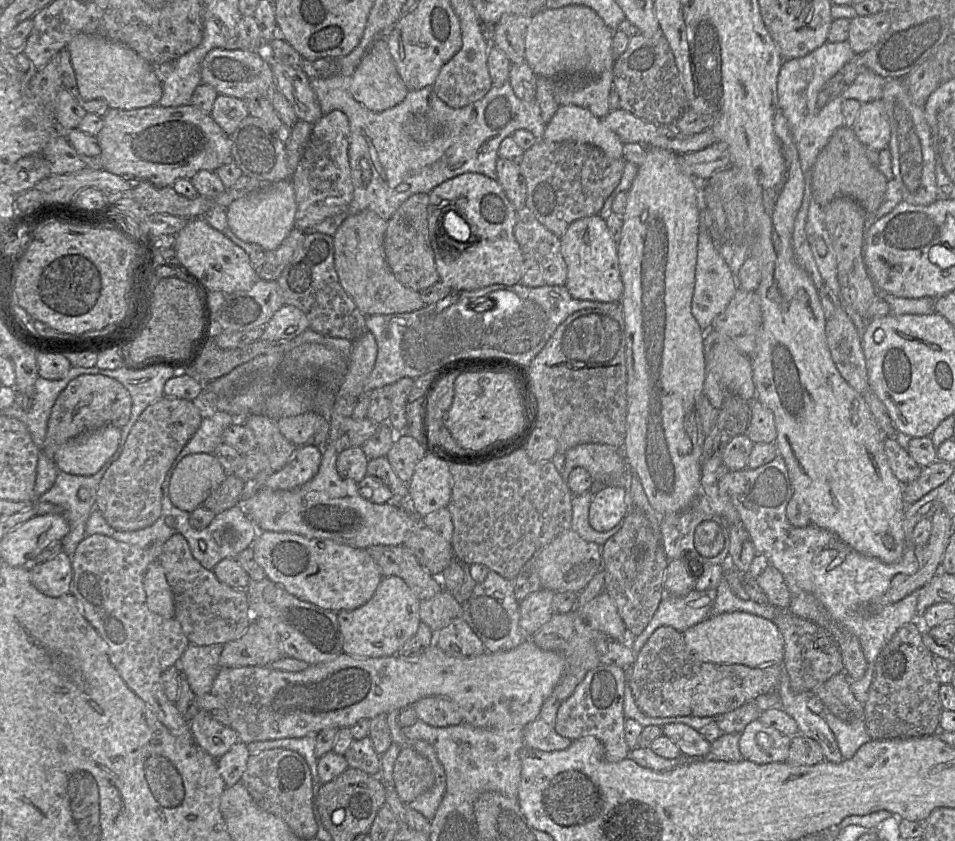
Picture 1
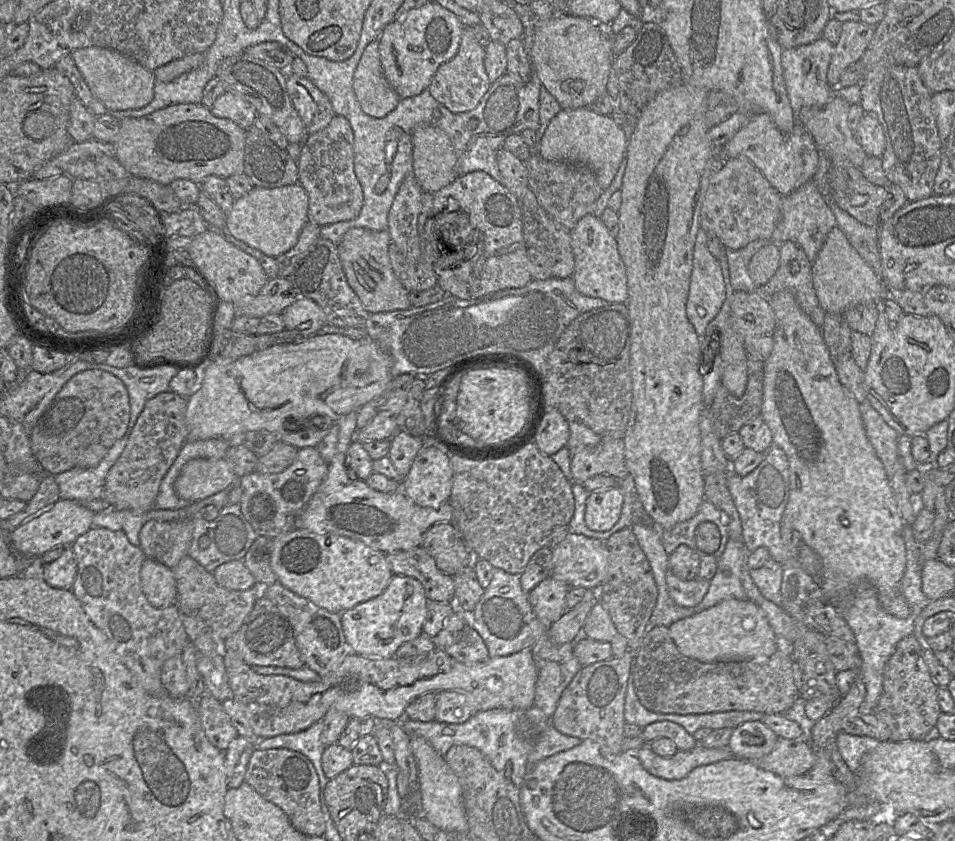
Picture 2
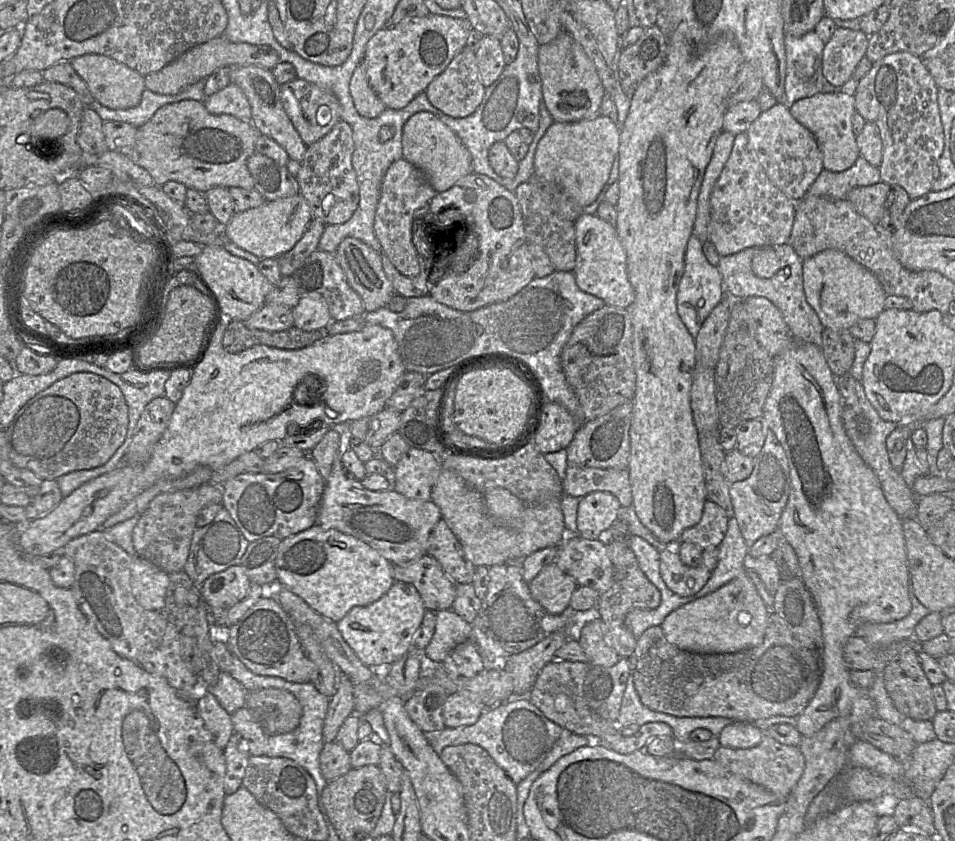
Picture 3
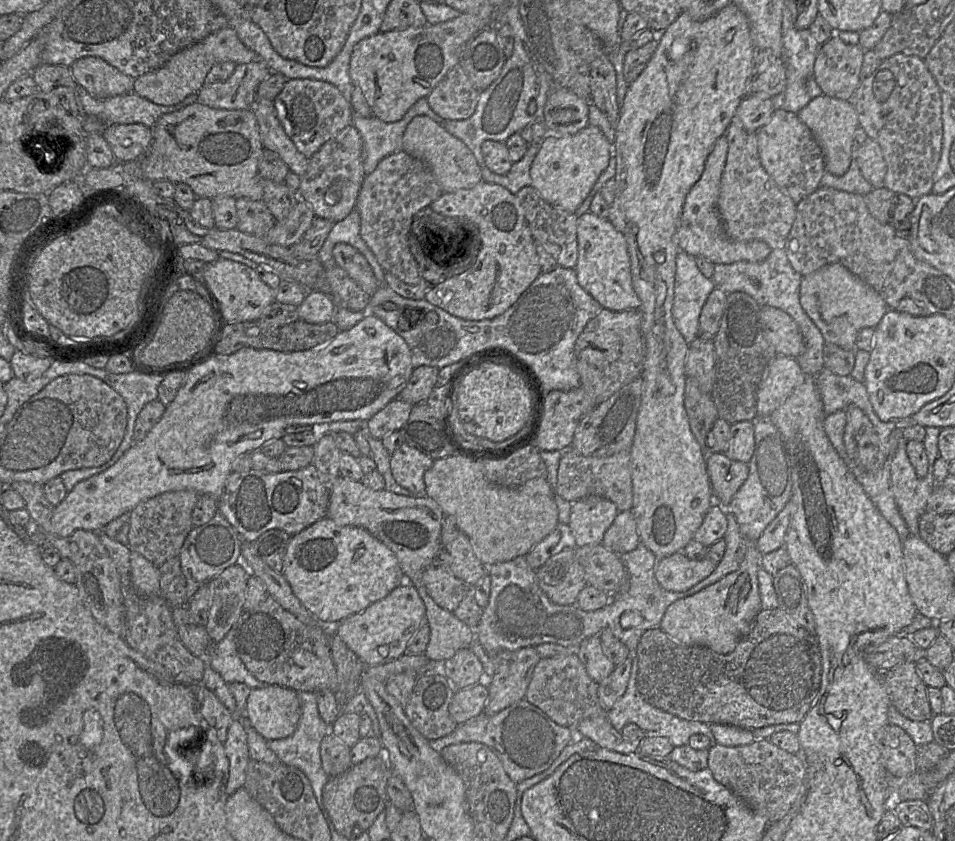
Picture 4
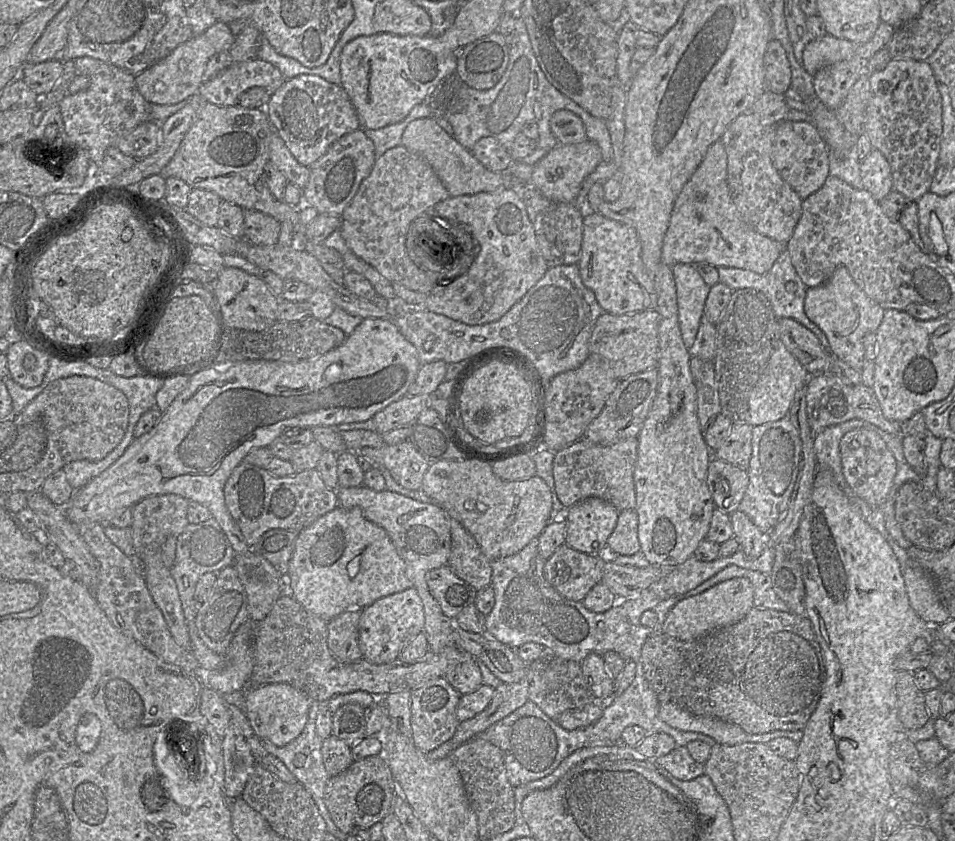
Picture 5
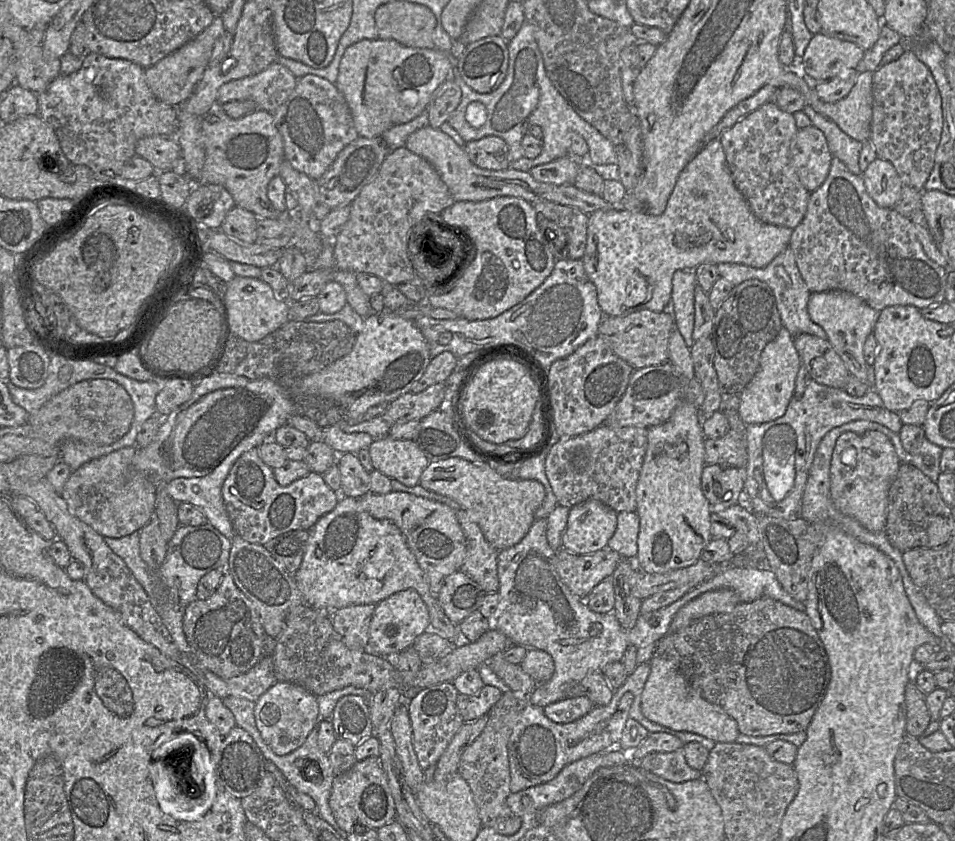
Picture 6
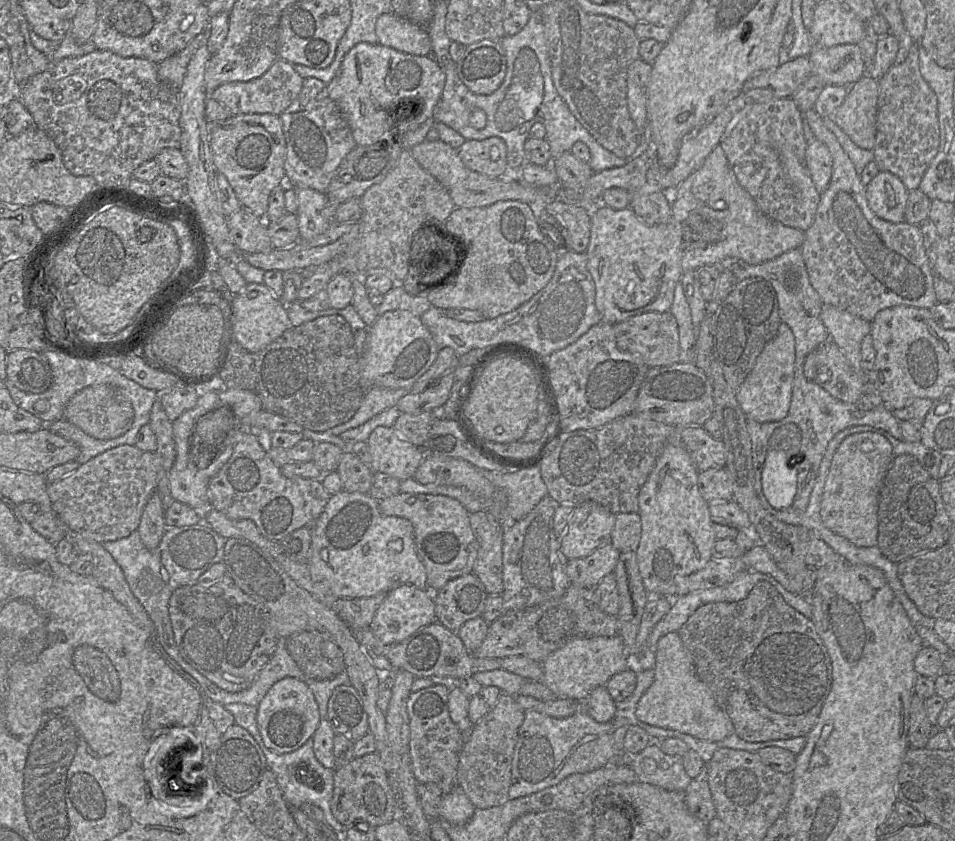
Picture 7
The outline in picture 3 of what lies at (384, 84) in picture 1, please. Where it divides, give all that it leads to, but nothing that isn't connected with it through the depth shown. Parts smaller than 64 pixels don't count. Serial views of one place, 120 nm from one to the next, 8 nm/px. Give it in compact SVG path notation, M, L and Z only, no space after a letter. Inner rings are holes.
M363 62L356 67L351 81L350 92L358 113L366 118L376 118L387 108L369 84Z

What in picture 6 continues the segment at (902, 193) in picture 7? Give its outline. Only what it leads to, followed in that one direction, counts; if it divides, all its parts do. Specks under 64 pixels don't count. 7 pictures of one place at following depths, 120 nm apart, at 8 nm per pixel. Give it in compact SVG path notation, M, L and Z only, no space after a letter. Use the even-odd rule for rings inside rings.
M877 157L862 177L870 197L881 208L894 208L901 199L902 181L893 164Z

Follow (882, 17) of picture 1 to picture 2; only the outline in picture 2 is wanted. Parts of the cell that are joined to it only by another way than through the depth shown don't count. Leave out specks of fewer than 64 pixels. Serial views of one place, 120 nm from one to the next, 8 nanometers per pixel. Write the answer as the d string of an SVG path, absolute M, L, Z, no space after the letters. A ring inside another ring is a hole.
M860 20L842 24L841 35L834 45L827 72L827 81L831 87L836 87L842 73L860 60L872 39L875 27Z

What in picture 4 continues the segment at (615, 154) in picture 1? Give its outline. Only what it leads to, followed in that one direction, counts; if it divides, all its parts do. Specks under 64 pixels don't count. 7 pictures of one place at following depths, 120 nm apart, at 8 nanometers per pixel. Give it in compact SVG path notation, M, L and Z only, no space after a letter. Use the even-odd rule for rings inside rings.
M588 124L576 134L567 136L547 134L530 167L531 185L552 206L568 212L575 212L588 196L601 173L606 169L611 156L612 144L597 126Z

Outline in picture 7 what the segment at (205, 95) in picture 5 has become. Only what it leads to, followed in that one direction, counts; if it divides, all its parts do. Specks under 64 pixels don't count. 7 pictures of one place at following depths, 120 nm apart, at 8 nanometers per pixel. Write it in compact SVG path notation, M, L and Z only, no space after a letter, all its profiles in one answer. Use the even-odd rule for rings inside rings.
M278 58L259 78L247 82L224 83L217 87L209 98L226 107L232 115L241 114L282 114L298 97L304 79L292 64Z

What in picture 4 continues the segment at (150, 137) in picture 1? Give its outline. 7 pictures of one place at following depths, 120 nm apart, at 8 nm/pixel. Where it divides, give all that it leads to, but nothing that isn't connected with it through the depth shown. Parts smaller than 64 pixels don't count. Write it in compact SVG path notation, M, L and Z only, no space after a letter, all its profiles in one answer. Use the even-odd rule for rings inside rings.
M196 101L162 115L151 129L151 143L141 156L141 177L151 182L185 183L196 197L262 200L258 164L264 148L253 109L216 109Z

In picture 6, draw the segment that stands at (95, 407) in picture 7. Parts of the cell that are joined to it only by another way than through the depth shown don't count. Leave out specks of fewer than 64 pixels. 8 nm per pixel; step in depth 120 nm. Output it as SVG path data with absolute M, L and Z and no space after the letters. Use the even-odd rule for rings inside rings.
M83 380L62 390L34 414L28 424L37 436L51 445L63 440L76 439L94 445L110 445L130 430L134 418L133 402L126 390L113 380Z

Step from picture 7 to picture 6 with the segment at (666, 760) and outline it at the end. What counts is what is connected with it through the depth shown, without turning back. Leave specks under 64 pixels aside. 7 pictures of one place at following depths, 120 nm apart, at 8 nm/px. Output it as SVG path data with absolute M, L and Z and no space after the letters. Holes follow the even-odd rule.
M684 746L674 752L653 752L637 763L642 769L674 783L702 778L702 771L690 767Z

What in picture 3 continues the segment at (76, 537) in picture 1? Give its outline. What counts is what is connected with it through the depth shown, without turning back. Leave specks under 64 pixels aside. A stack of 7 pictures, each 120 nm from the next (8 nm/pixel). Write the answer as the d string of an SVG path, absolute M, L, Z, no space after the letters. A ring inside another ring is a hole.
M135 426L129 429L127 428L127 434L124 442L105 464L89 470L73 471L55 479L58 483L62 496L66 497L82 484L114 470L121 461L122 457L126 454L128 447L132 442L134 429Z

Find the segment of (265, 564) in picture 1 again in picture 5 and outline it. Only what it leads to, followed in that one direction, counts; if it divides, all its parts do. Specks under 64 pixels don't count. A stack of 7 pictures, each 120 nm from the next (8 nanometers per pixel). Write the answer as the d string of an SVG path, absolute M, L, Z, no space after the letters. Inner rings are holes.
M340 506L298 533L288 573L285 575L285 589L294 599L309 612L328 622L346 610L364 609L380 598L411 587L413 585L408 576L407 564L387 532L367 520L359 508L345 509ZM356 557L360 557L360 570L355 577L351 577L347 567Z

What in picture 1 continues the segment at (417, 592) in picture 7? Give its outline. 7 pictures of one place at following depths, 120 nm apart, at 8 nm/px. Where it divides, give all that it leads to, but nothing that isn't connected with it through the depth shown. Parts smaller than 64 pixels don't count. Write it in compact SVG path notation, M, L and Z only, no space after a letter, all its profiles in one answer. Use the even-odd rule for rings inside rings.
M383 577L374 596L365 605L352 611L337 613L342 652L360 658L395 655L418 631L421 623L420 602L401 578Z

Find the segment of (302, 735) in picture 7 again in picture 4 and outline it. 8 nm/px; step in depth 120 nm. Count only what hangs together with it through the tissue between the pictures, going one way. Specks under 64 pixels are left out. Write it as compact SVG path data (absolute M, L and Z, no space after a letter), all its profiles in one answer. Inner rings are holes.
M268 685L252 689L246 703L246 720L265 740L282 739L296 729L301 715L297 692Z

